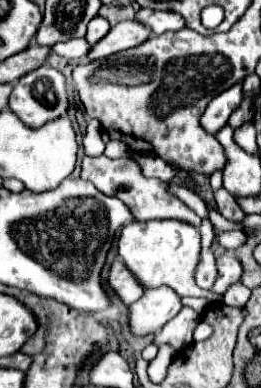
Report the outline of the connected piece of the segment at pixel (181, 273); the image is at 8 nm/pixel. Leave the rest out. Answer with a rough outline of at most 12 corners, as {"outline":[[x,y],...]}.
{"outline":[[129,223],[119,257],[145,289],[221,297],[195,285],[199,229]]}

